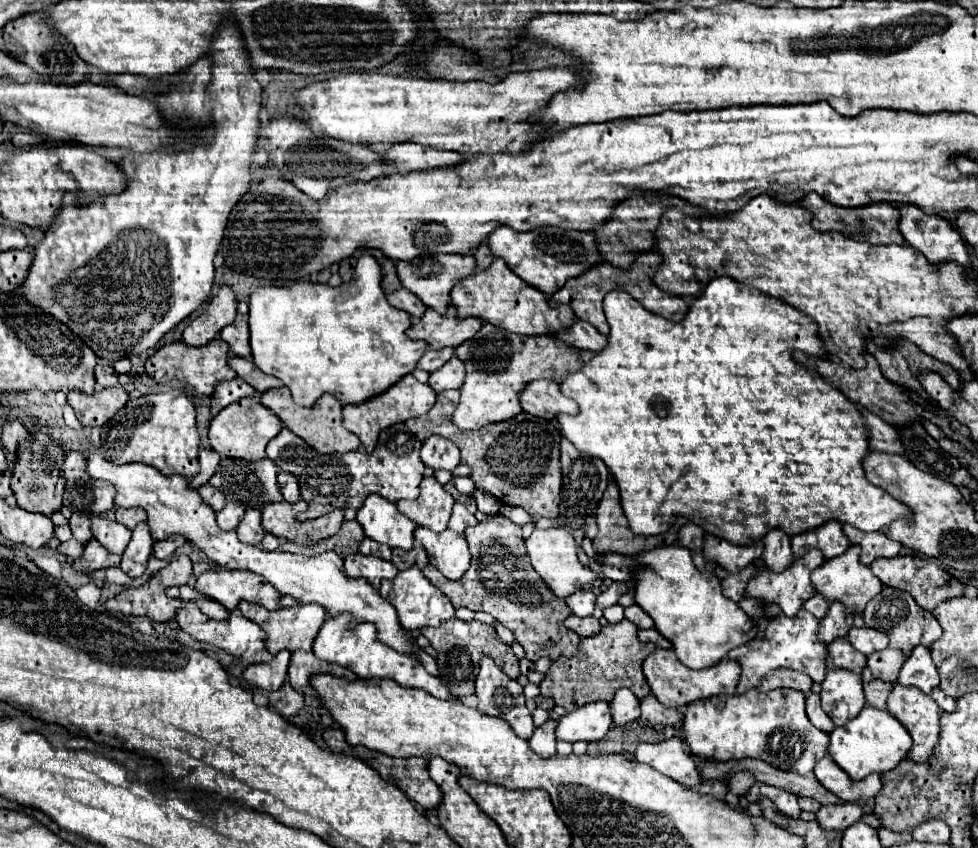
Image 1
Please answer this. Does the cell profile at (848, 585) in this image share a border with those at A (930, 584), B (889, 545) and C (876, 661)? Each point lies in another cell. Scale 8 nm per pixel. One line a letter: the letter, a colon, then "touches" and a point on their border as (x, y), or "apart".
A: touches (876, 575)
B: touches (860, 554)
C: apart

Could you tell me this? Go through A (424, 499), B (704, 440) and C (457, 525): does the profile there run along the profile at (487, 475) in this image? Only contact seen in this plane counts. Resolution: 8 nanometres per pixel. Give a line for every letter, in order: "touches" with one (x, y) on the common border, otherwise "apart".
A: apart
B: touches (559, 427)
C: apart

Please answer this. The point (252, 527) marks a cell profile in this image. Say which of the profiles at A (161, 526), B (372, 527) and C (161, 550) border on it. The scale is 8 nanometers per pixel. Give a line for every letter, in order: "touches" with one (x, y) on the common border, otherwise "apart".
A: touches (244, 541)
B: apart
C: apart

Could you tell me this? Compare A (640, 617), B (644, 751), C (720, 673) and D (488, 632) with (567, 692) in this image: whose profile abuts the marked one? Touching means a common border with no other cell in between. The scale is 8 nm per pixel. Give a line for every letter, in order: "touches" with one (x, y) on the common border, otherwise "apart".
A: touches (632, 622)
B: apart
C: touches (643, 672)
D: apart

